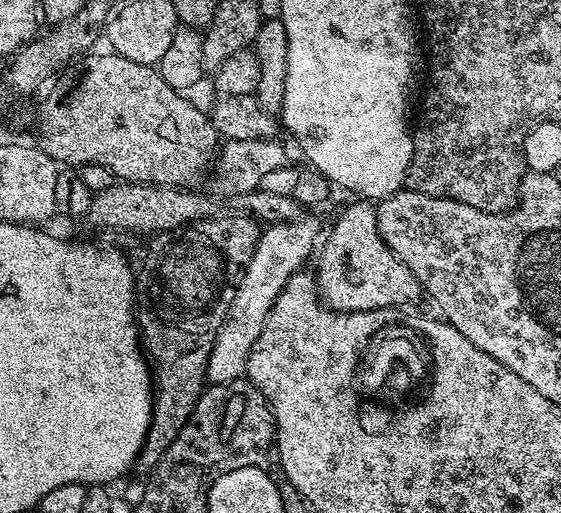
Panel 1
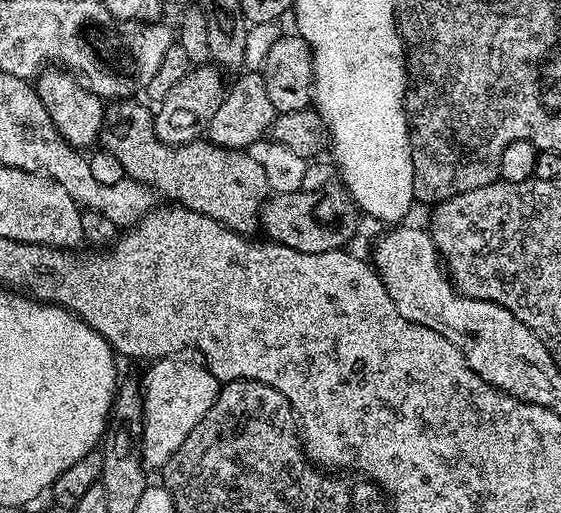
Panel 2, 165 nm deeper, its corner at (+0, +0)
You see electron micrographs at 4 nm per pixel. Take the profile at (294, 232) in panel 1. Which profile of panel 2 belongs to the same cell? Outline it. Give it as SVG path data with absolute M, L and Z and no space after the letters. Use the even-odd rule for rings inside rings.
M175 355L166 356L162 360L149 363L147 365L148 373L142 379L142 395L144 398L144 430L140 434L140 454L144 458L144 463L149 469L156 468L156 470L163 469L164 463L171 458L174 450L178 450L178 446L182 446L182 442L186 442L186 438L190 434L190 430L194 430L194 426L198 426L198 422L202 422L202 418L206 414L206 410L210 410L210 406L216 401L216 396L220 393L222 387L221 381L217 380L216 376L209 368L204 367L203 363L192 360L180 360L184 358L177 358Z

